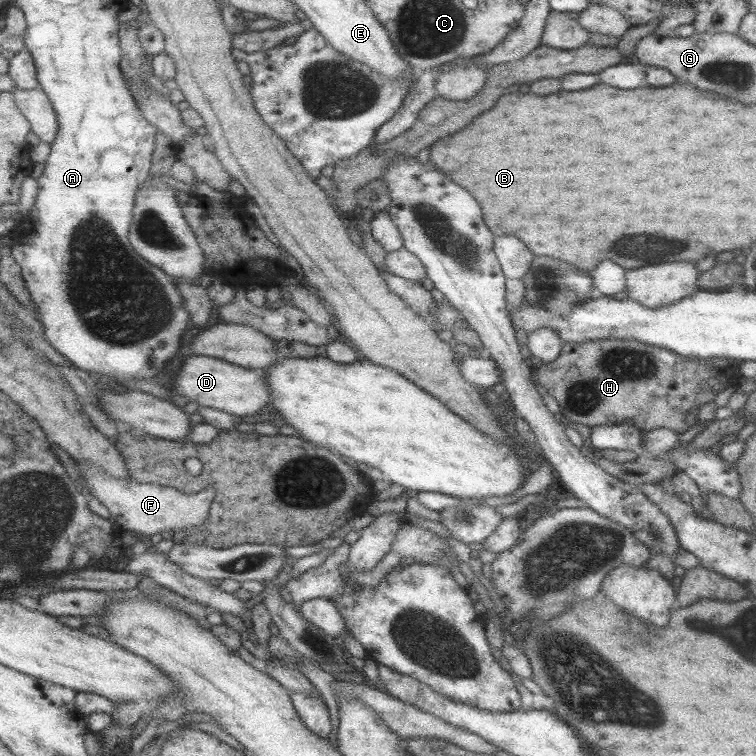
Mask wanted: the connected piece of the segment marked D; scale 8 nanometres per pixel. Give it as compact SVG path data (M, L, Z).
M189 355L174 376L175 393L197 405L227 411L237 416L254 416L263 406L272 404L270 382L263 370L247 369L220 358Z

